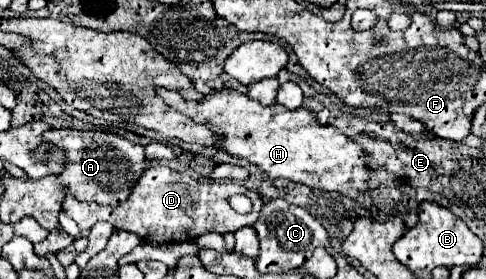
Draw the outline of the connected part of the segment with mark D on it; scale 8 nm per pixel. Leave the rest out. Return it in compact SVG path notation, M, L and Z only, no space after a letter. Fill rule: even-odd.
M150 166L140 184L132 188L132 196L120 204L120 206L100 206L94 202L78 202L72 196L66 196L62 208L64 212L78 224L78 228L90 230L96 222L106 220L118 230L134 232L140 240L144 242L156 242L156 244L166 244L166 242L186 242L186 240L196 240L198 236L206 232L236 232L242 226L254 226L254 222L260 216L260 208L264 206L264 200L260 194L248 190L242 184L210 184L210 182L200 182L194 180L186 174L174 172L168 166ZM232 194L246 194L252 198L252 212L248 216L242 216L234 212L228 204L228 196Z

